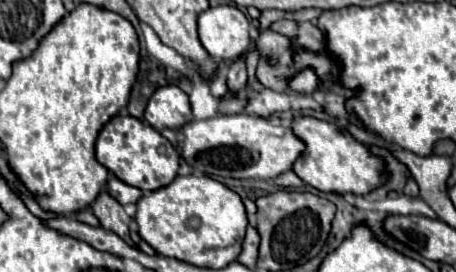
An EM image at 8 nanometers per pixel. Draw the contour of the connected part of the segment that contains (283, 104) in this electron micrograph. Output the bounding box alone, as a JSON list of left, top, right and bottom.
[246,20,324,117]

